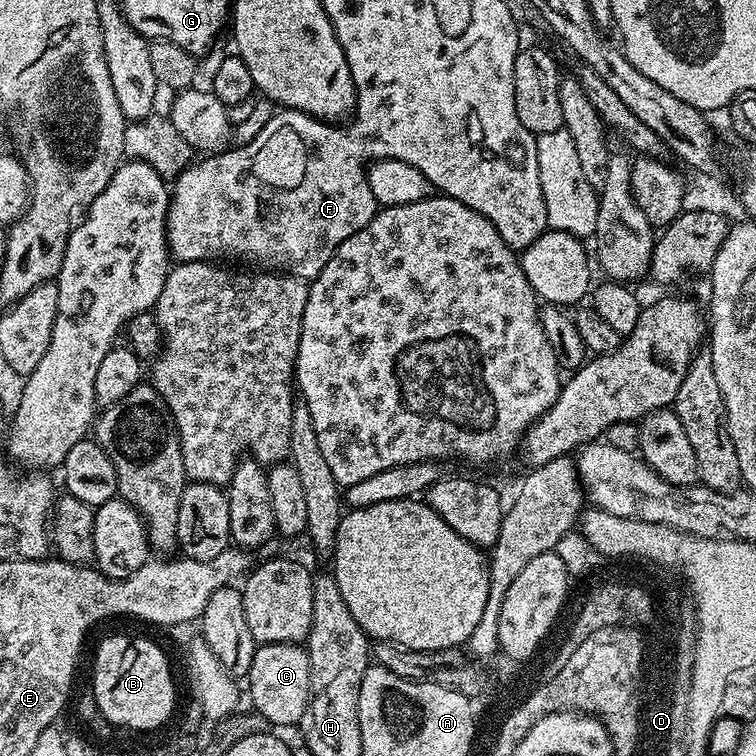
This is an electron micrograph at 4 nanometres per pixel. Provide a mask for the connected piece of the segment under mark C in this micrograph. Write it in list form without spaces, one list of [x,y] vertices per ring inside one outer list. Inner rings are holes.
[[[299,644],[259,645],[254,654],[254,662],[250,662],[246,683],[246,696],[252,699],[251,707],[265,716],[269,725],[299,725],[304,719],[308,698],[312,694],[307,651]]]

